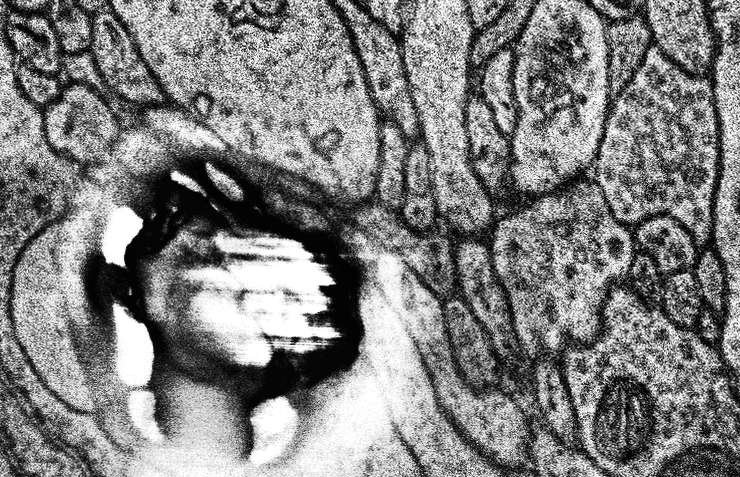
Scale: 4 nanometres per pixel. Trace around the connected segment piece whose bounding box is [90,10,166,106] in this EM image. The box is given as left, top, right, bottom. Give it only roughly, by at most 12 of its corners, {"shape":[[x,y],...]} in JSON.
{"shape":[[93,12],[90,53],[103,87],[128,104],[165,103],[130,30]]}

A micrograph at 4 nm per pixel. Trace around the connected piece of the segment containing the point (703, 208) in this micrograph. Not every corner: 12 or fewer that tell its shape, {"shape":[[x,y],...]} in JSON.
{"shape":[[646,50],[594,182],[618,222],[712,239],[711,79]]}

